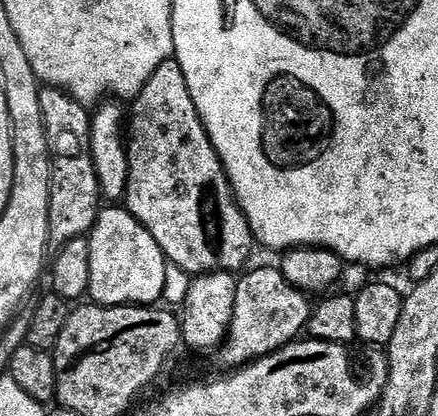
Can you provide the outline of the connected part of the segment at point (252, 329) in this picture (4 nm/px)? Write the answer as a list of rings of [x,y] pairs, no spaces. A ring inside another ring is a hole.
[[[280,267],[257,268],[248,272],[237,281],[233,322],[225,336],[225,343],[215,356],[225,370],[246,367],[292,344],[306,331],[309,315],[314,310],[314,305],[309,304],[310,297],[291,286],[291,282],[283,278]]]

